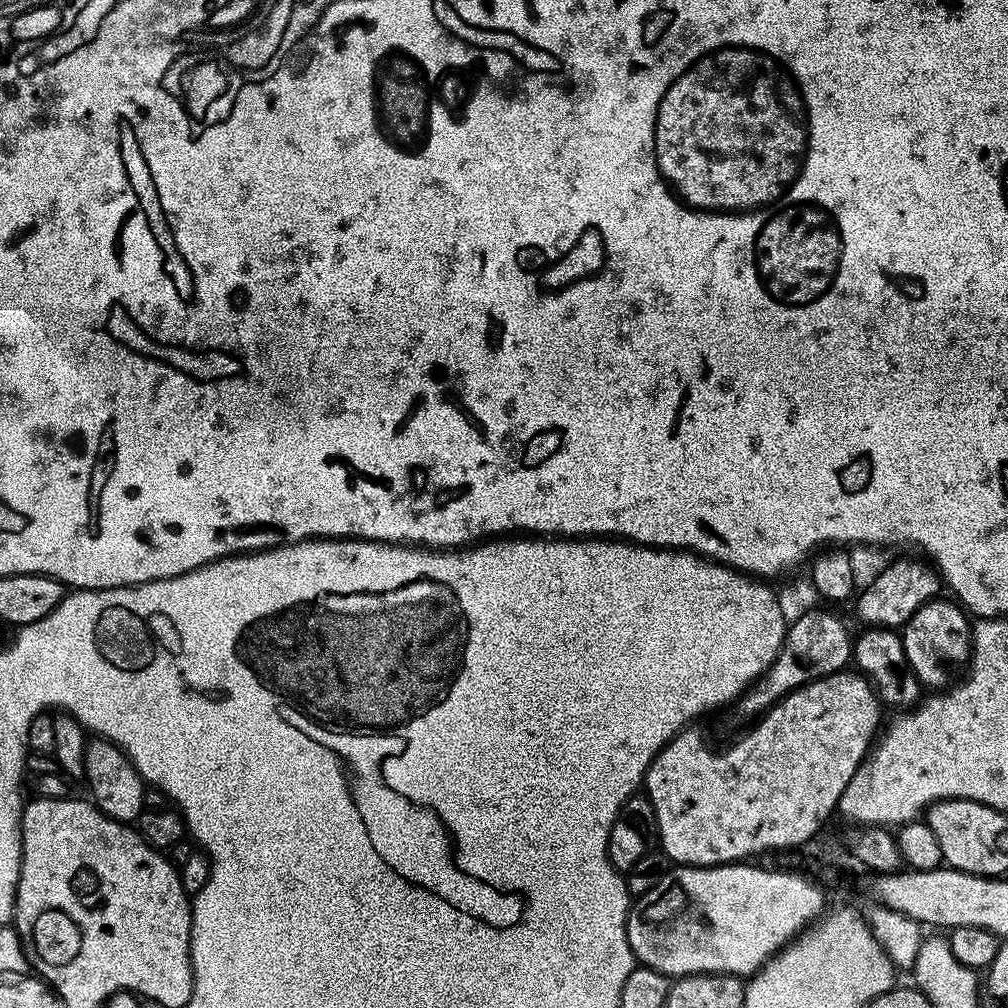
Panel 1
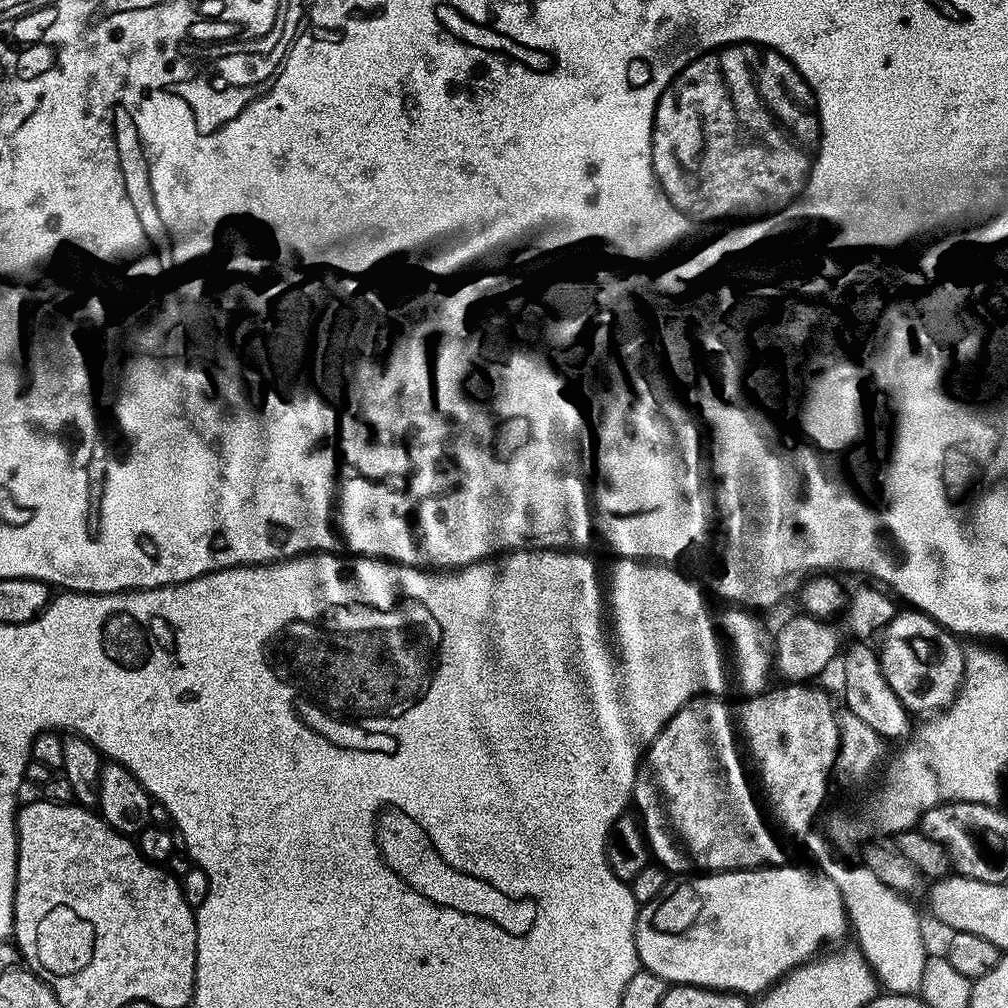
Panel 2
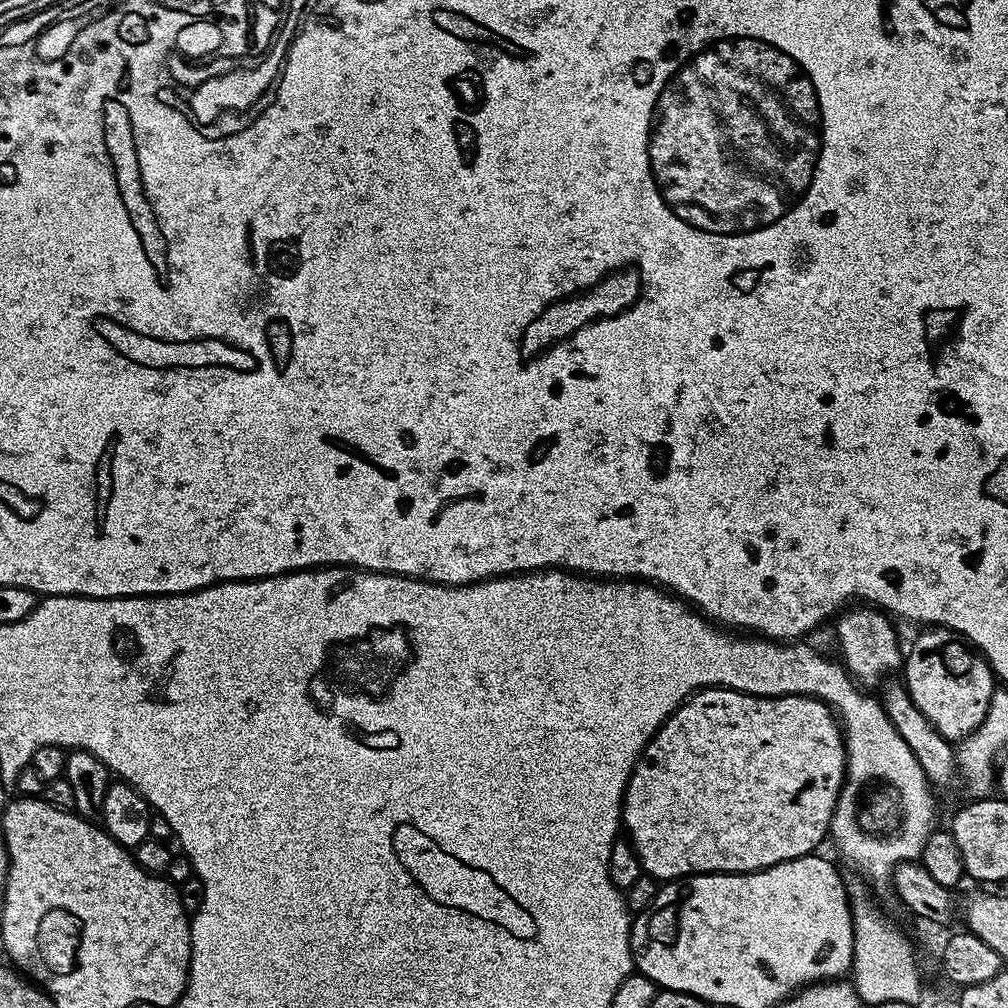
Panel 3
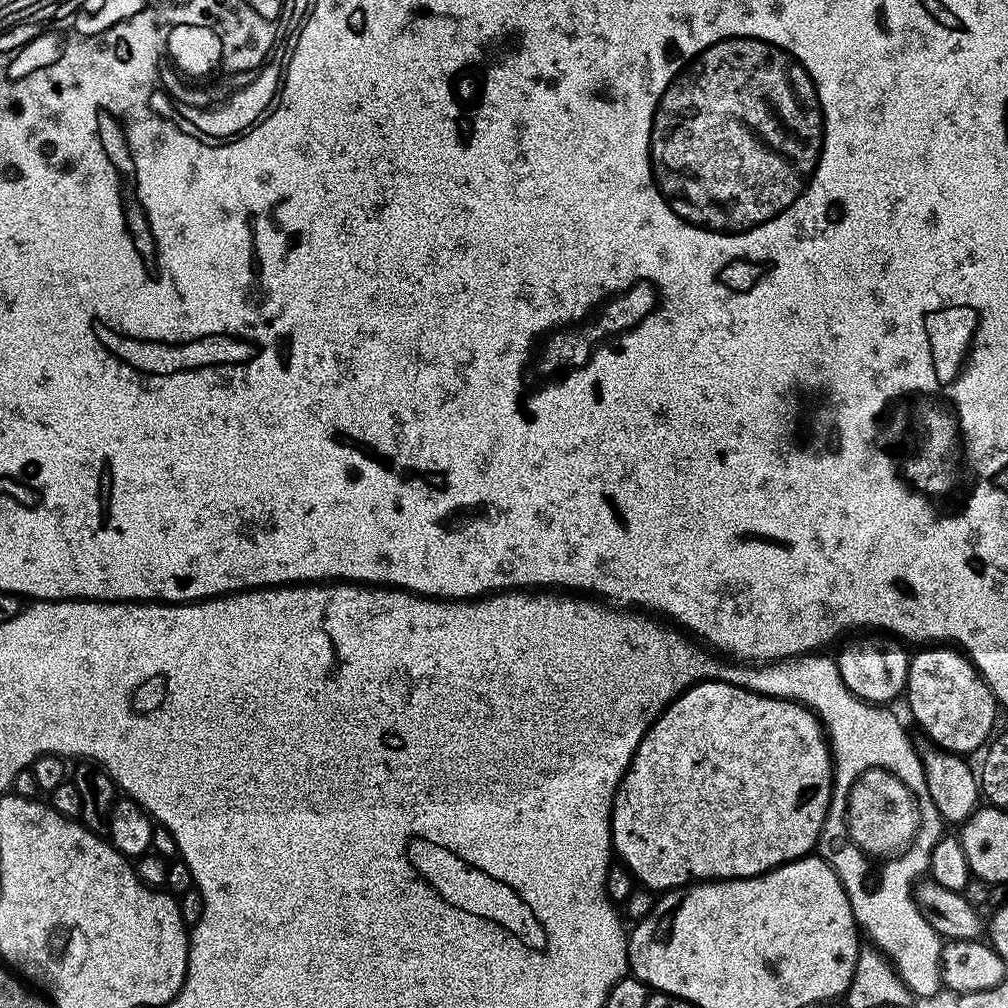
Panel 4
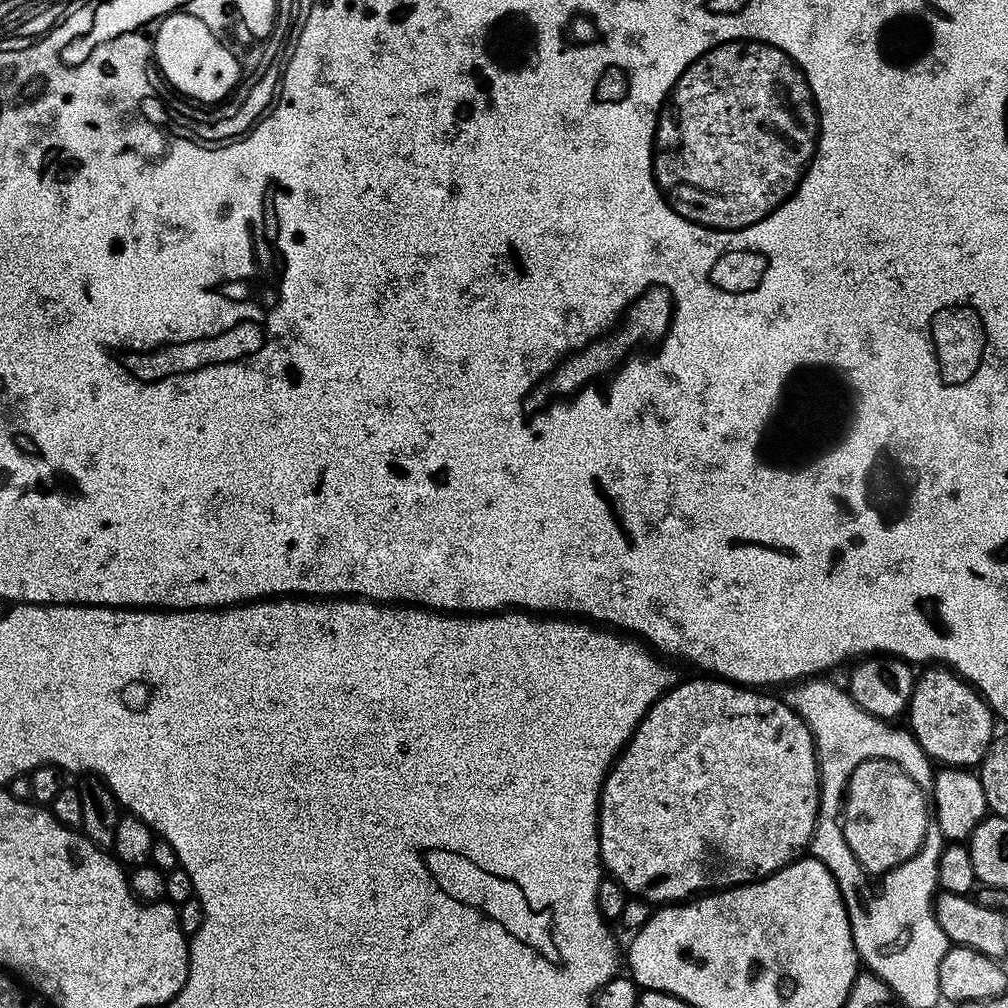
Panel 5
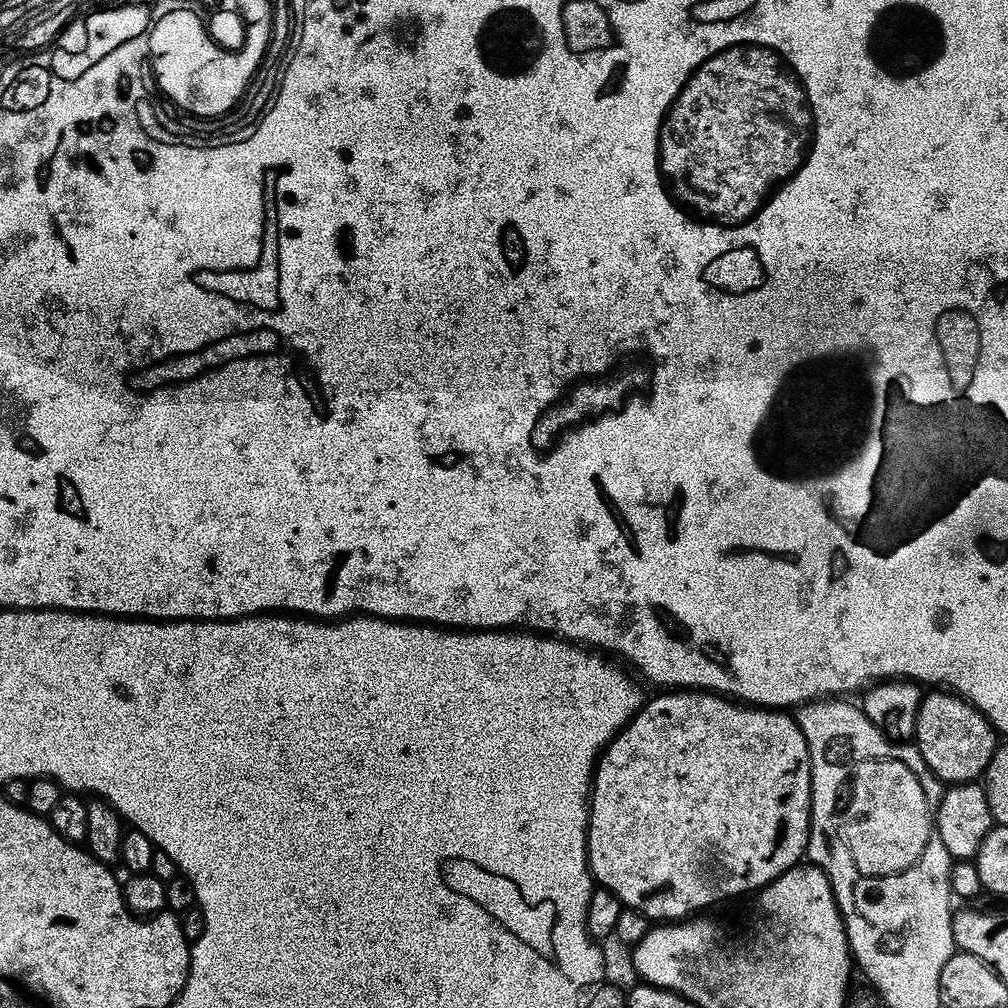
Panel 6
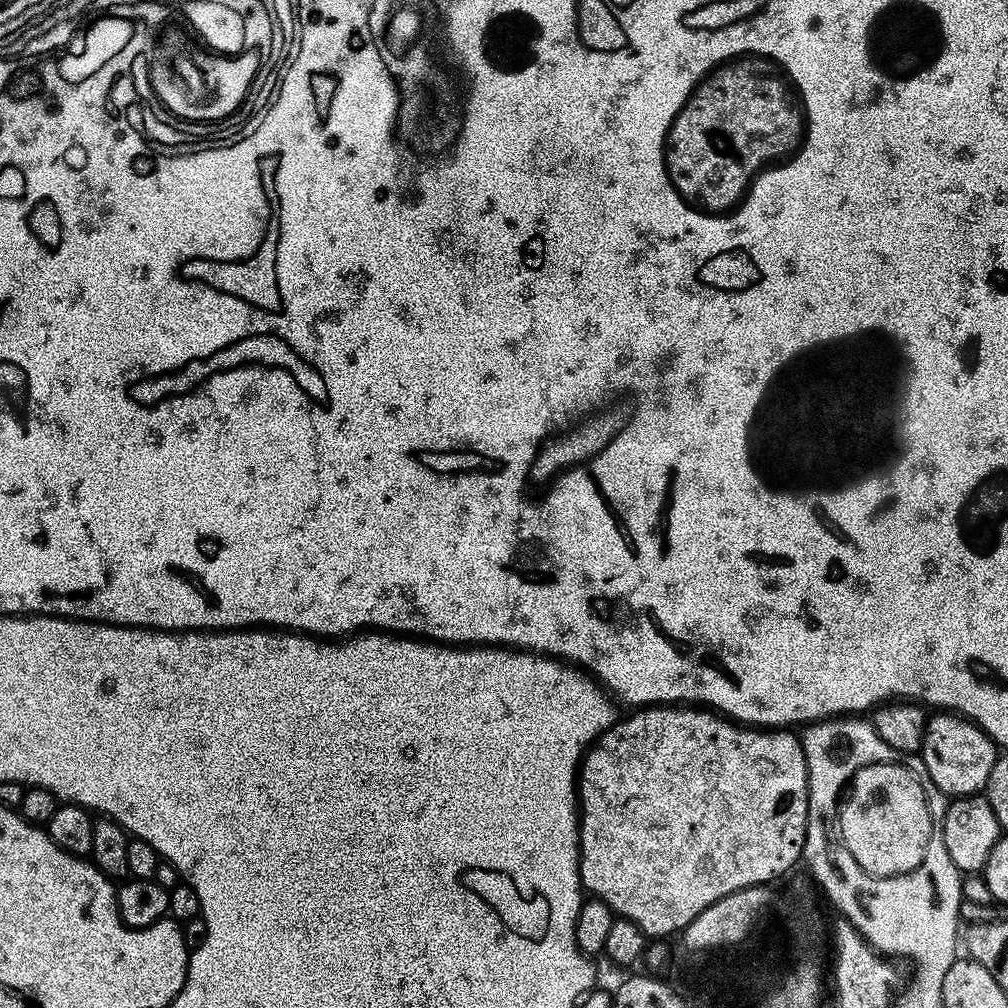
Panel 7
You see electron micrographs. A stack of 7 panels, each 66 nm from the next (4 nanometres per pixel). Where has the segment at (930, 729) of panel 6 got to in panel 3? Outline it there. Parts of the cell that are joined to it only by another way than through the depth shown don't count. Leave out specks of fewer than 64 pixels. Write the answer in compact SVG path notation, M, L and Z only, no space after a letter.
M932 626L921 632L924 633L913 642L912 649L909 652L907 649L903 657L902 683L908 689L914 706L918 706L918 710L930 718L938 734L950 742L956 742L968 733L975 732L984 720L990 699L987 682L980 680L985 669L977 653L952 629Z

